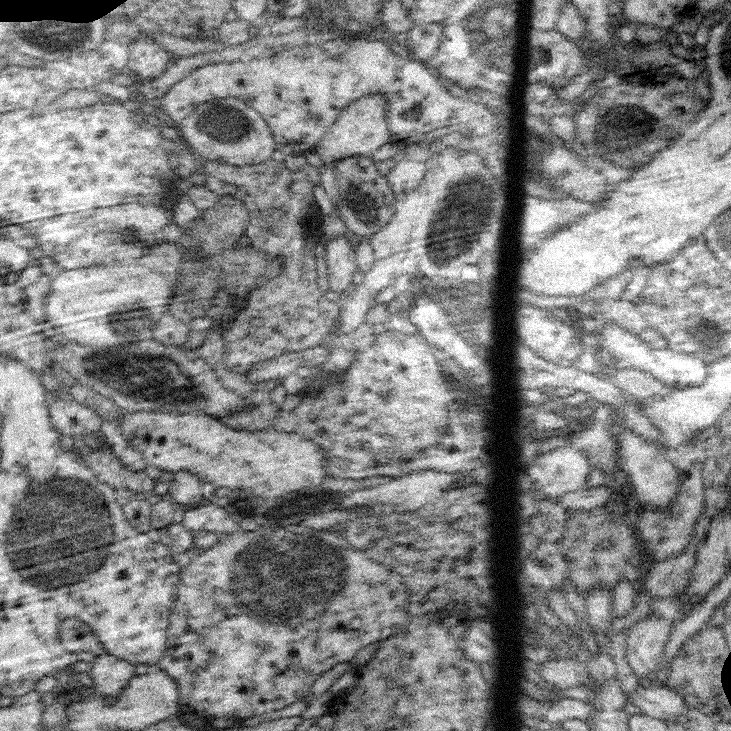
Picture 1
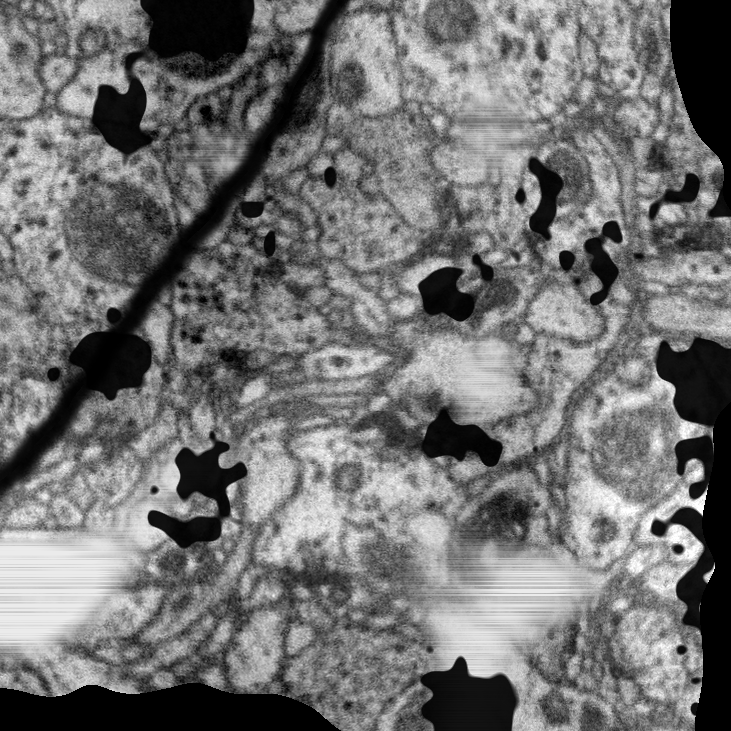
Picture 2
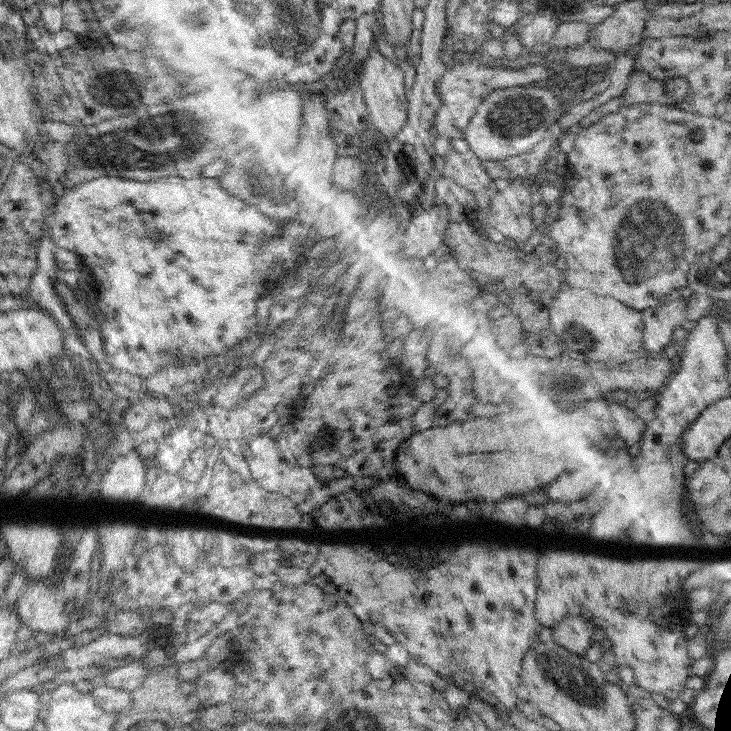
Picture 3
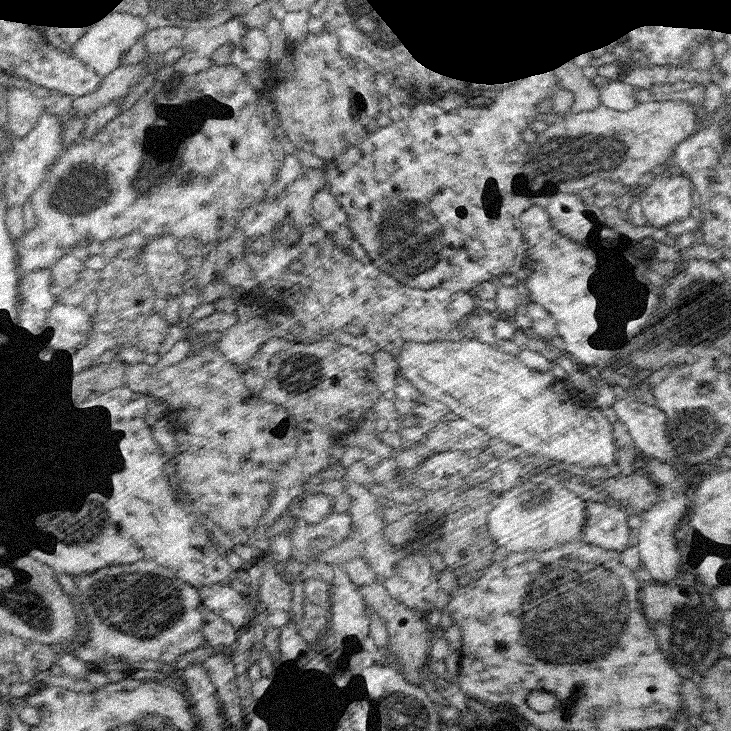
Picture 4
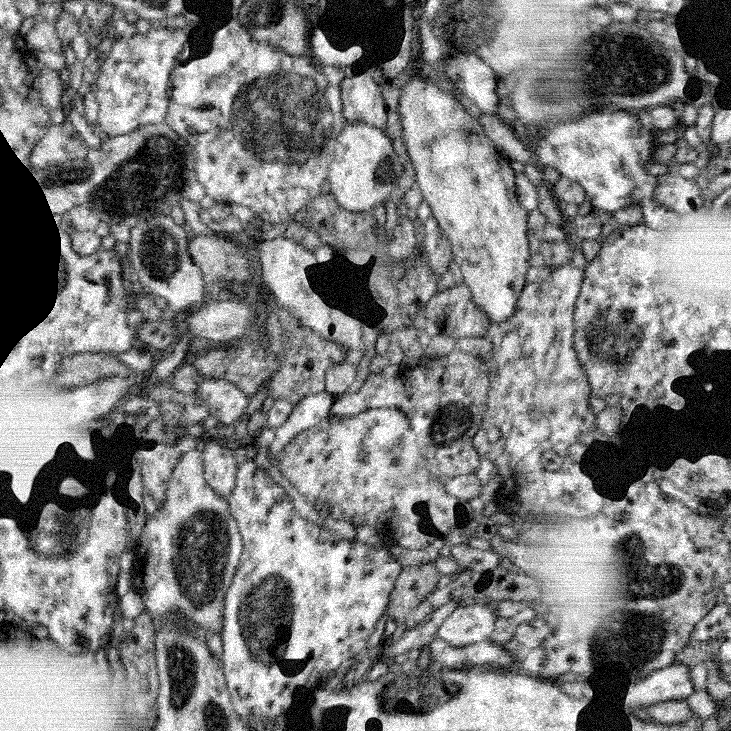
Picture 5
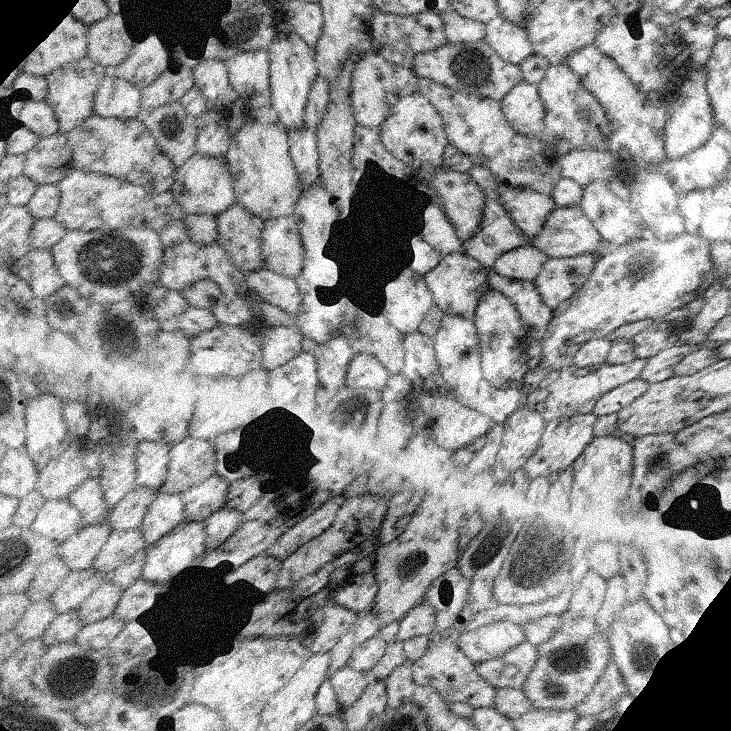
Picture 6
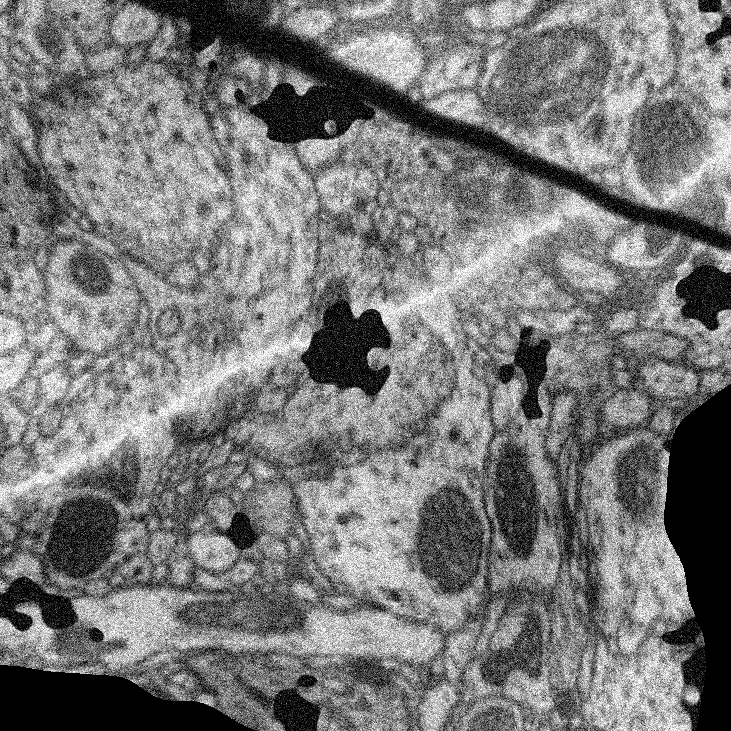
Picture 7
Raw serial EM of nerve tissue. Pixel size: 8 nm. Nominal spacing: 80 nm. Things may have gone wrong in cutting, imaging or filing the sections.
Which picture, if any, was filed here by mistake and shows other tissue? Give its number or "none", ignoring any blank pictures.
6

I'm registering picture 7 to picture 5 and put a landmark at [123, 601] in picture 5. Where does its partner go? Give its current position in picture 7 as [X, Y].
[584, 568]

